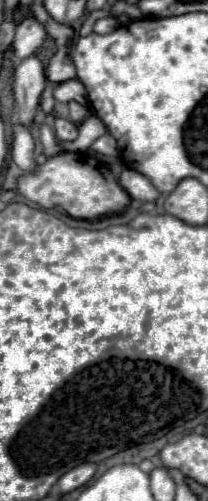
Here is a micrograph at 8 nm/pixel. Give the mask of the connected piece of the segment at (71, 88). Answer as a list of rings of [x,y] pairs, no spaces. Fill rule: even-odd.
[[[71,79],[71,81],[61,83],[61,85],[55,89],[53,95],[55,95],[55,99],[61,101],[61,103],[77,101],[79,105],[87,105],[87,93],[85,93],[85,87],[83,87],[77,79]]]

